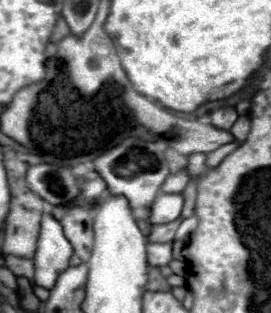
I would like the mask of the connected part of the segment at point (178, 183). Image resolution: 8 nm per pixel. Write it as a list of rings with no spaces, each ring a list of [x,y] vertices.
[[[182,169],[182,171],[178,171],[178,173],[174,173],[174,175],[170,175],[170,177],[166,179],[162,191],[180,193],[180,191],[184,191],[184,187],[188,185],[188,181],[190,181],[190,175],[188,175],[186,169]]]

